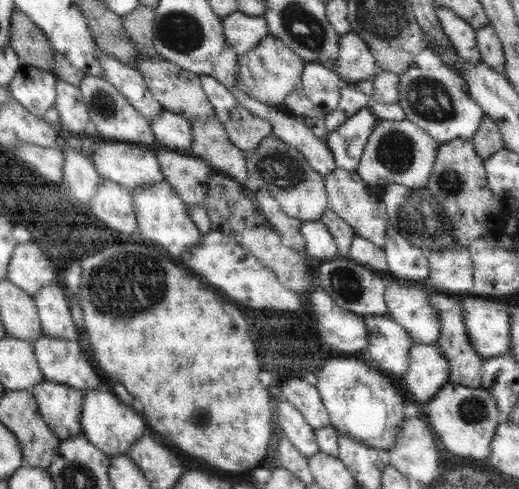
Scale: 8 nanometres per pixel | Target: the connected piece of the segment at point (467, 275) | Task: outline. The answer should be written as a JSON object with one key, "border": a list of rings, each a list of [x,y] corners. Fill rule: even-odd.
{"border":[[[456,242],[442,252],[427,254],[429,278],[438,292],[463,297],[473,290],[473,262],[467,247]]]}

